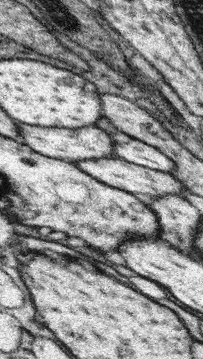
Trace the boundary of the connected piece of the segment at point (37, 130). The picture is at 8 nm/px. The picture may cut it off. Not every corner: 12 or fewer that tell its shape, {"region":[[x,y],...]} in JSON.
{"region":[[17,123],[22,144],[69,162],[116,157],[113,135]]}

